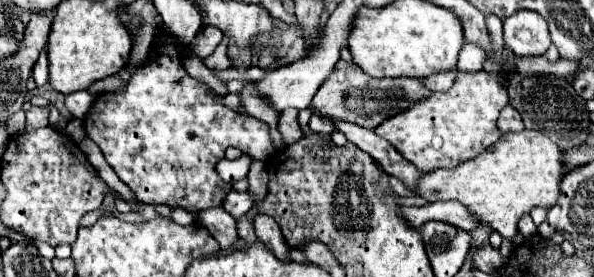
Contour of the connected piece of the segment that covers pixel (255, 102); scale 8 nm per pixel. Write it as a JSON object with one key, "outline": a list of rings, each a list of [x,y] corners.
{"outline":[[[247,81],[245,87],[239,91],[239,99],[241,99],[241,107],[247,115],[253,115],[261,121],[265,121],[269,127],[277,127],[279,121],[279,111],[275,111],[275,107],[271,105],[271,101],[267,101],[267,97],[263,97],[257,89],[257,83]]]}

